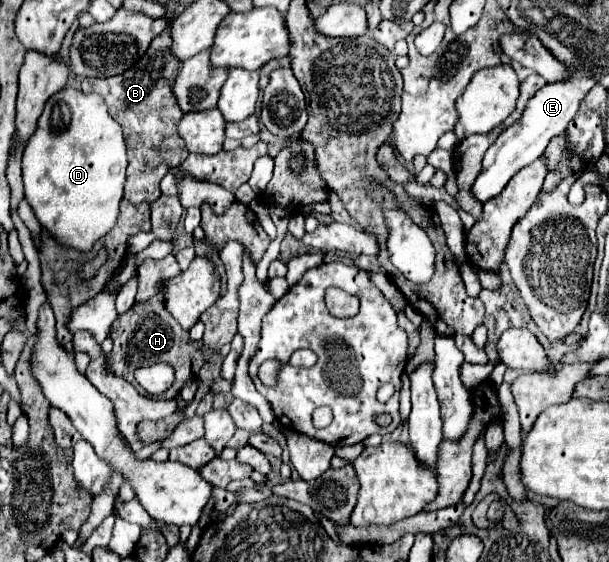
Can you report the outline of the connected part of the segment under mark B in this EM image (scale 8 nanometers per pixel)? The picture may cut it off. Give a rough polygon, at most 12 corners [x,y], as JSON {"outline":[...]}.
{"outline":[[167,27],[123,75],[83,79],[123,127],[125,199],[159,199],[189,155]]}

